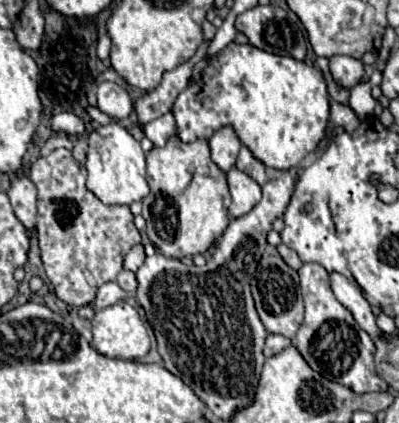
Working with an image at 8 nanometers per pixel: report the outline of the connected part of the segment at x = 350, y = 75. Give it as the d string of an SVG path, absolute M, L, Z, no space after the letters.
M331 56L329 70L333 80L345 88L353 88L363 76L361 60L355 60L351 56Z

